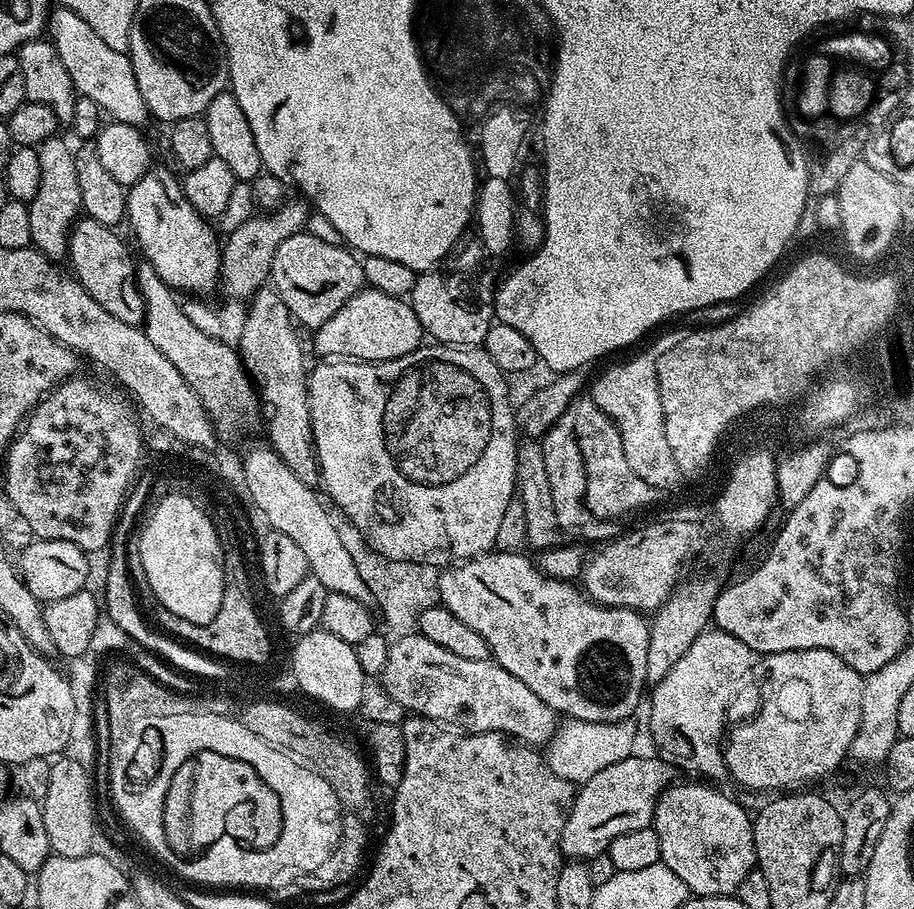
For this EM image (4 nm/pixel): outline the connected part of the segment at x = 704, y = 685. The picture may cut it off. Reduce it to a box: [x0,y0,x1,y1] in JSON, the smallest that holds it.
[648,628,756,784]

